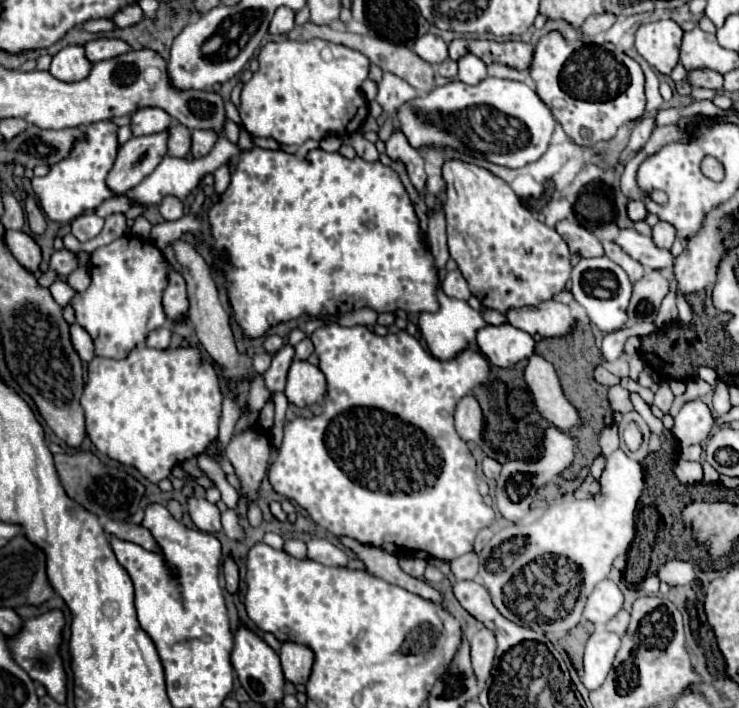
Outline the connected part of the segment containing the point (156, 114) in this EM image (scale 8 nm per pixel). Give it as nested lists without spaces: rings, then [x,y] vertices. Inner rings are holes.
[[[138,108],[130,118],[132,136],[146,136],[166,130],[172,124],[172,118],[160,108]]]

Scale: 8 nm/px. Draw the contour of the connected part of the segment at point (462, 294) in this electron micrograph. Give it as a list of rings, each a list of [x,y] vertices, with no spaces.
[[[460,270],[446,274],[446,278],[442,280],[442,290],[444,290],[446,296],[452,296],[452,298],[458,298],[458,300],[468,300],[472,296]]]

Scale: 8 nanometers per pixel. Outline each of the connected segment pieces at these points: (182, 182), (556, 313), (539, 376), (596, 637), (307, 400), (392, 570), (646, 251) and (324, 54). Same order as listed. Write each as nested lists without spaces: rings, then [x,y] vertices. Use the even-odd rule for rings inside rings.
[[[220,136],[218,142],[214,144],[214,150],[204,156],[204,158],[198,158],[198,160],[186,160],[186,158],[170,158],[170,156],[164,156],[164,160],[158,164],[158,168],[148,176],[144,178],[136,188],[132,188],[130,192],[126,192],[126,196],[130,198],[136,198],[138,202],[142,204],[160,204],[160,200],[168,194],[184,200],[196,186],[198,182],[202,180],[204,174],[212,174],[216,168],[224,166],[230,162],[230,158],[238,156],[242,150],[238,148],[238,144],[232,144],[226,136]]]
[[[546,300],[538,306],[520,306],[508,310],[506,318],[512,326],[528,334],[540,334],[542,338],[564,336],[570,332],[570,326],[574,326],[570,308],[556,300]]]
[[[538,354],[530,356],[528,366],[524,370],[524,378],[526,378],[526,384],[534,396],[534,402],[538,406],[540,414],[550,424],[568,432],[570,428],[574,428],[580,422],[578,412],[562,394],[554,366],[546,358],[542,358]]]
[[[596,630],[588,638],[584,652],[584,676],[582,676],[582,684],[588,690],[596,690],[602,686],[620,646],[622,646],[622,636],[608,630]]]
[[[292,360],[284,394],[296,406],[318,404],[326,394],[326,378],[318,366],[306,360]]]
[[[340,536],[340,542],[348,550],[352,550],[358,560],[364,562],[368,574],[372,574],[376,578],[382,578],[382,580],[386,580],[390,584],[402,586],[402,588],[406,588],[406,590],[410,590],[410,592],[414,592],[414,594],[418,594],[422,598],[428,598],[428,600],[434,600],[434,602],[444,602],[444,598],[434,588],[430,588],[424,580],[408,576],[398,566],[398,560],[396,560],[394,554],[384,552],[380,548],[374,548],[374,546],[364,546],[364,544],[356,542],[354,538],[348,538],[348,536]]]
[[[622,230],[616,238],[616,244],[622,246],[626,254],[630,254],[634,260],[638,260],[642,266],[652,270],[670,270],[674,266],[674,256],[666,248],[654,246],[652,236],[644,236],[636,230]]]
[[[312,38],[310,42],[294,42],[294,40],[282,40],[282,42],[268,42],[266,46],[260,48],[260,54],[258,54],[258,70],[252,74],[252,78],[244,84],[242,88],[242,94],[240,94],[240,118],[242,118],[242,124],[244,128],[254,134],[254,136],[262,136],[262,138],[274,138],[278,144],[296,144],[296,146],[302,146],[306,140],[322,140],[330,134],[338,134],[338,136],[344,136],[352,130],[352,126],[356,124],[350,124],[356,116],[358,110],[366,110],[366,116],[368,116],[368,102],[360,90],[362,82],[368,78],[368,70],[370,70],[370,60],[360,54],[358,50],[352,50],[348,46],[342,46],[342,44],[334,44],[334,42],[326,42],[326,40],[320,40],[320,38]]]

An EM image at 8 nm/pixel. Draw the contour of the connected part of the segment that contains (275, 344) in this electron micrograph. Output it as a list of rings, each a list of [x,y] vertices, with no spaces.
[[[272,334],[272,336],[268,336],[266,340],[264,340],[264,350],[268,354],[276,354],[284,346],[284,339],[280,336],[276,336],[276,334]]]

